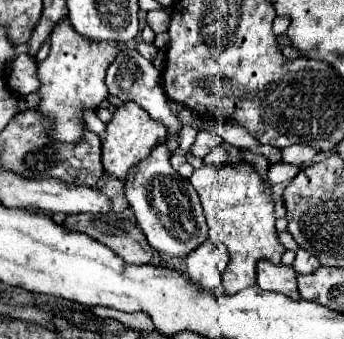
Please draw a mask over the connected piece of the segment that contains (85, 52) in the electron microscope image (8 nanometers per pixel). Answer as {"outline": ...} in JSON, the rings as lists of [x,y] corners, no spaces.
{"outline":[[[62,20],[54,28],[50,34],[50,54],[38,66],[40,88],[36,90],[40,96],[36,112],[40,112],[50,122],[50,128],[46,132],[48,138],[64,144],[78,144],[82,140],[86,126],[84,110],[96,110],[100,102],[108,98],[104,78],[116,54],[118,46],[112,46],[108,42],[88,42],[86,38],[80,38],[80,34],[68,26],[68,20]]]}

